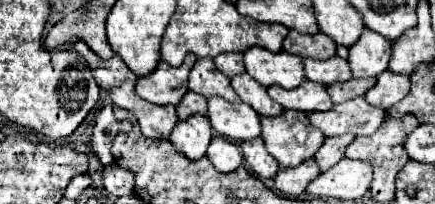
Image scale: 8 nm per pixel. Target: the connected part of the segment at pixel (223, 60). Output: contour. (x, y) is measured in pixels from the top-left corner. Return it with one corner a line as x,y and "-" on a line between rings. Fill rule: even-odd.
221,53
215,61
215,67
225,73
227,77
235,77
235,75
241,75
245,73
245,67
243,67
243,53

